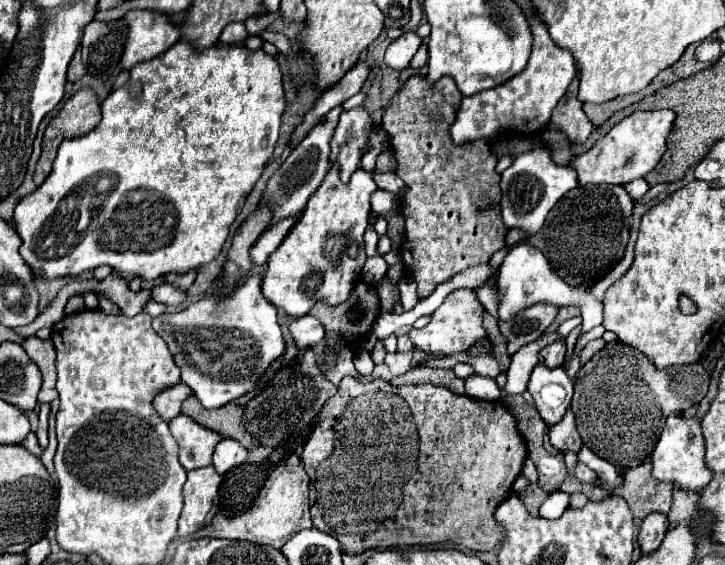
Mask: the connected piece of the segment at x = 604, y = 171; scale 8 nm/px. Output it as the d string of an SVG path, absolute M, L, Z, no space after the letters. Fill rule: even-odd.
M634 111L630 117L620 121L606 133L596 145L582 153L572 157L572 167L578 173L578 183L614 183L622 185L632 179L646 177L662 159L666 151L666 137L672 131L674 125L674 111Z

